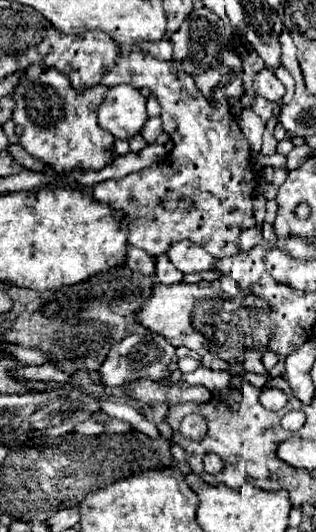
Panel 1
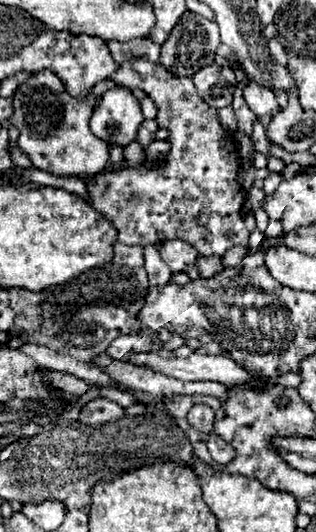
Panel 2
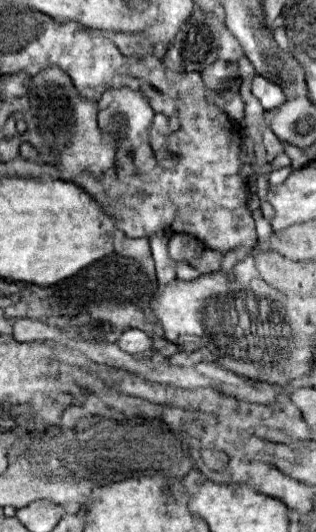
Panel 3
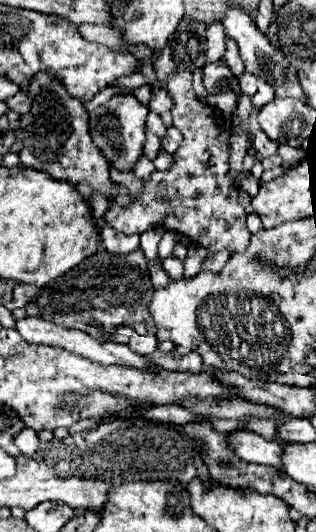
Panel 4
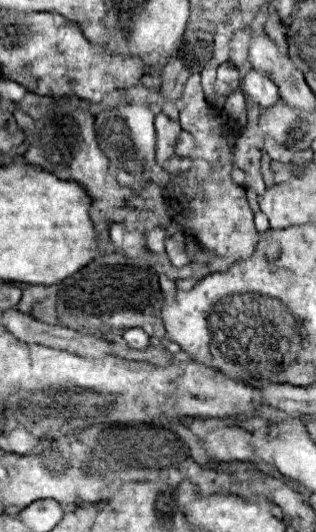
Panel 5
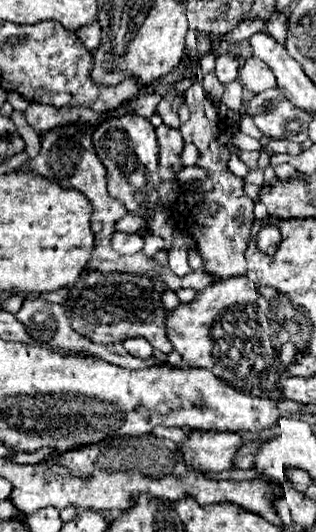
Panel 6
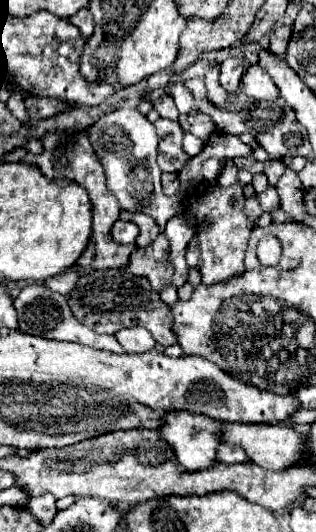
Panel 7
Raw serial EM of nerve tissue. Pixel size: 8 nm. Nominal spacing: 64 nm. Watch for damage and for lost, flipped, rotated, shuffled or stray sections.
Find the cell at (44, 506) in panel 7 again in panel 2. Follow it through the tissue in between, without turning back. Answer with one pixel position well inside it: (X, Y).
(49, 516)

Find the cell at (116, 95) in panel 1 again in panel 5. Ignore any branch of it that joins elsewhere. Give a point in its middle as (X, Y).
(127, 135)

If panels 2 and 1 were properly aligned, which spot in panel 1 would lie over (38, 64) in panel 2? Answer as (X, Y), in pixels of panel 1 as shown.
(46, 66)

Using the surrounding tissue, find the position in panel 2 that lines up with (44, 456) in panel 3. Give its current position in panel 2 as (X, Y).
(52, 450)

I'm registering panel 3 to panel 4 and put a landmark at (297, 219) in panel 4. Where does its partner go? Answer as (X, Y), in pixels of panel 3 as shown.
(305, 221)

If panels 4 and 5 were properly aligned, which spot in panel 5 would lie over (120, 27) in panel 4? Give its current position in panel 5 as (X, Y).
(128, 29)

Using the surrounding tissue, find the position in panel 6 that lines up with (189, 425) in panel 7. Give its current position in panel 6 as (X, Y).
(190, 435)

